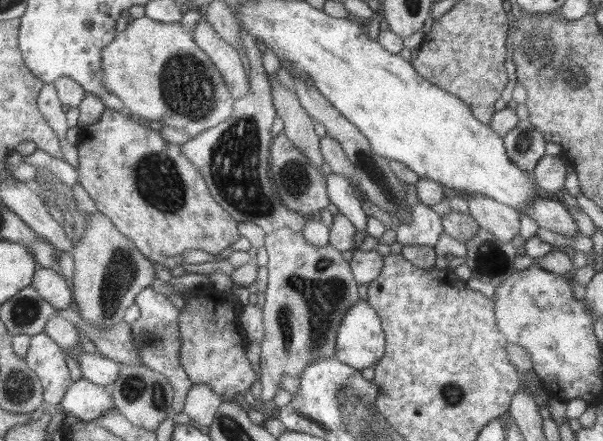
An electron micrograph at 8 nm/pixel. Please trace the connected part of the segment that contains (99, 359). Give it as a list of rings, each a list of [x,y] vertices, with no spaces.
[[[83,352],[77,360],[82,372],[82,378],[99,386],[111,388],[119,376],[119,364],[101,356],[97,352]]]

